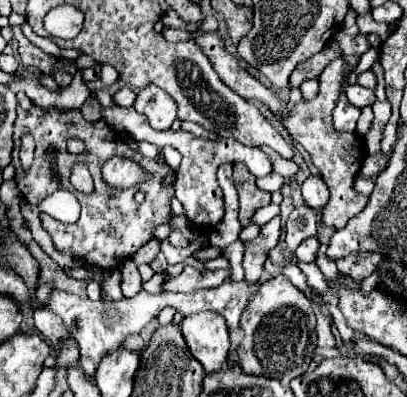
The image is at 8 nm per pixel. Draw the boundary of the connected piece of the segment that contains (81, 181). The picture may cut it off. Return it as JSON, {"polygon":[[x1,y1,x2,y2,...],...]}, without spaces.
{"polygon":[[76,163,72,169,70,182,76,191,80,193,92,193,92,176,88,171,86,164]]}

